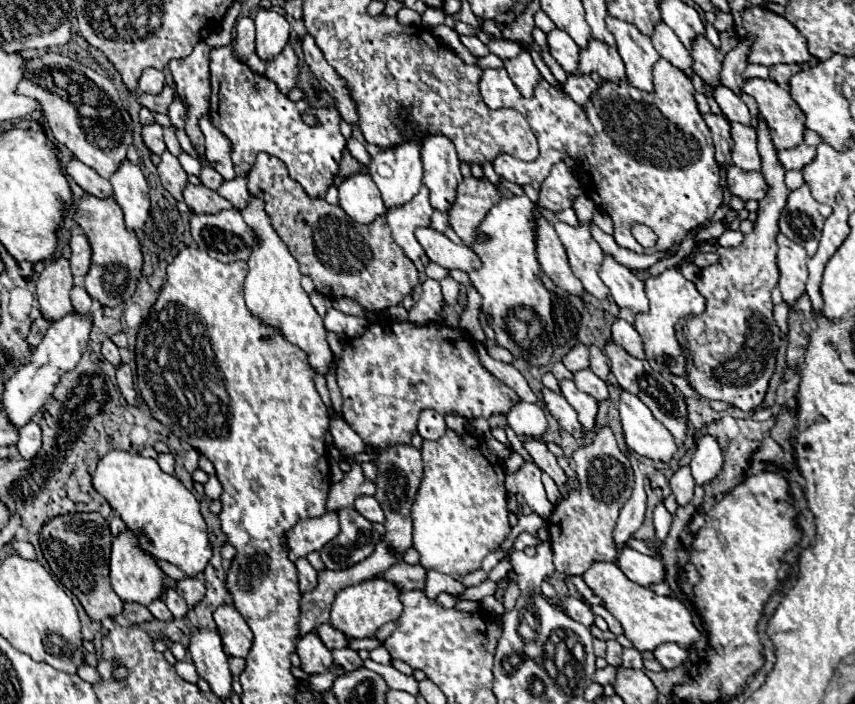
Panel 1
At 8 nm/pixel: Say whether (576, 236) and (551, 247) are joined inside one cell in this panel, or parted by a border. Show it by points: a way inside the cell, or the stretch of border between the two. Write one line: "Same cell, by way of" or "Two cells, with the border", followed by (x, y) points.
Two cells, with the border (553, 224), (562, 245), (565, 247), (570, 267), (574, 275), (582, 282), (585, 292)

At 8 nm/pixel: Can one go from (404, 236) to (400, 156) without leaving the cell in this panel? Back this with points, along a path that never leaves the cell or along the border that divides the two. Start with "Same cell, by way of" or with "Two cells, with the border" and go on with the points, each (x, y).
Two cells, with the border (387, 209), (401, 207), (404, 206), (406, 203), (409, 203), (420, 192), (420, 189), (423, 186)

